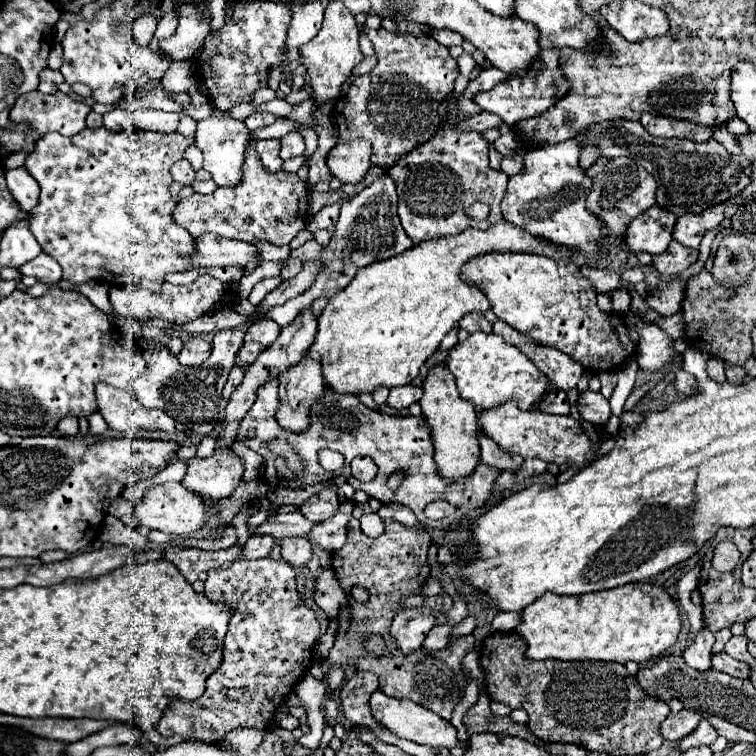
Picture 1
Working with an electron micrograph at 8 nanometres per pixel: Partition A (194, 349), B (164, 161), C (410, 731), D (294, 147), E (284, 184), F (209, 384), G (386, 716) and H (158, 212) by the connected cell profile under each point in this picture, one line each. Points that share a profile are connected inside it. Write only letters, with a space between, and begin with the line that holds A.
A
B H
C G
D
E
F

